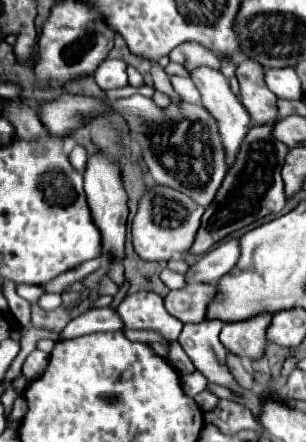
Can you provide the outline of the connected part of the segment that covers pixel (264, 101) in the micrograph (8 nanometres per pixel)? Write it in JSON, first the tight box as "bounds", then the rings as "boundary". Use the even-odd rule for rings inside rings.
{"bounds":[237,59,277,125],"boundary":[[[243,59],[237,67],[237,79],[241,87],[241,103],[253,119],[253,125],[267,125],[277,121],[277,97],[267,89],[263,81],[263,67],[253,59]]]}

